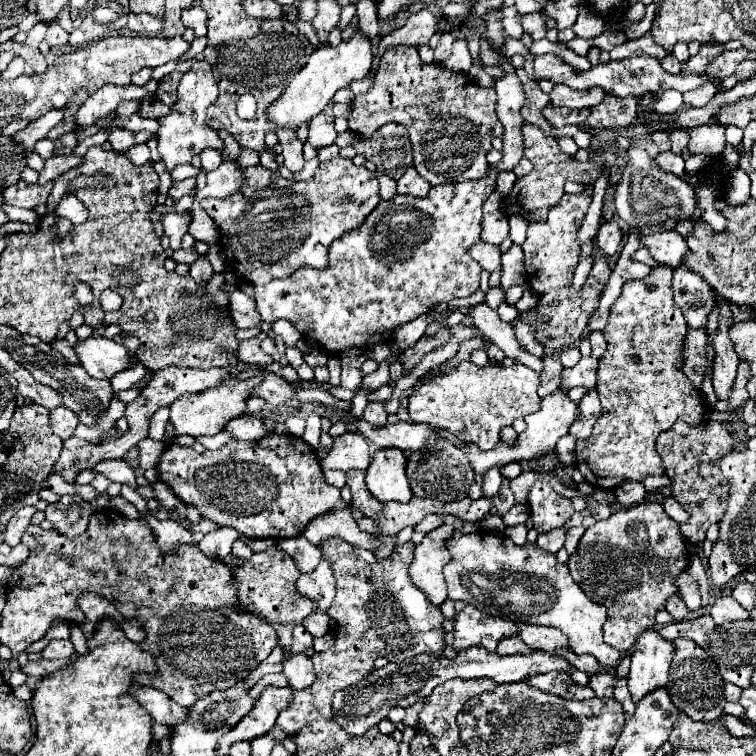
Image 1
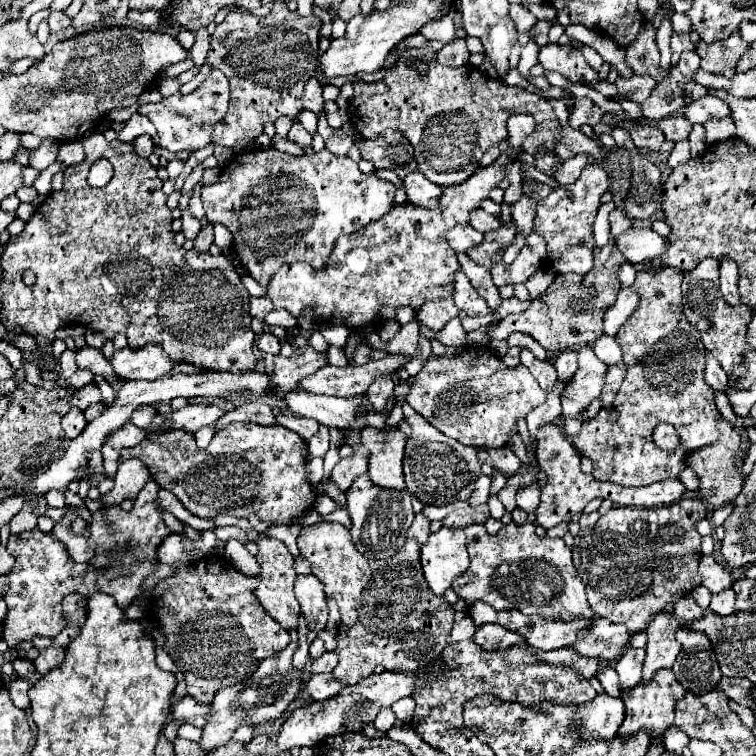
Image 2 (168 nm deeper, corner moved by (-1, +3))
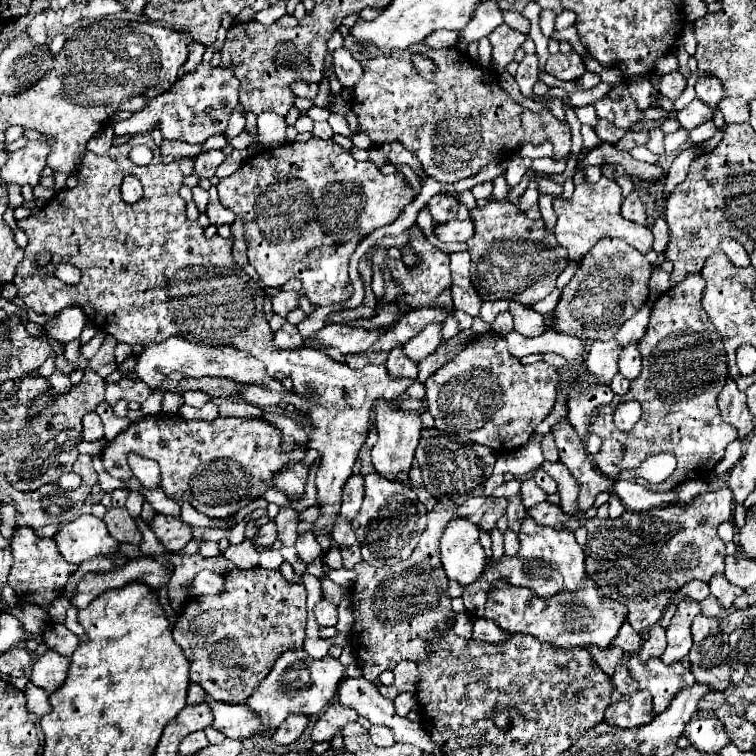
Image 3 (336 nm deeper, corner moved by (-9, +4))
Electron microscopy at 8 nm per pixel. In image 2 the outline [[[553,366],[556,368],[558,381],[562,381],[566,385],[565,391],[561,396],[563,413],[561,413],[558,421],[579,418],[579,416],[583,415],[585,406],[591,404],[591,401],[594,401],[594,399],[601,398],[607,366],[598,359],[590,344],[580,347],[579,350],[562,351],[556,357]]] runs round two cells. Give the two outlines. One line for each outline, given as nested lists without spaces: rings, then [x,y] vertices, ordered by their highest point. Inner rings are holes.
[[[590,344],[577,350],[578,370],[570,386],[565,388],[561,396],[563,413],[558,421],[579,418],[583,415],[585,406],[596,398],[601,398],[607,366],[598,359]]]
[[[577,350],[562,351],[553,366],[556,368],[558,381],[562,381],[566,385],[565,388],[569,387],[578,370]]]

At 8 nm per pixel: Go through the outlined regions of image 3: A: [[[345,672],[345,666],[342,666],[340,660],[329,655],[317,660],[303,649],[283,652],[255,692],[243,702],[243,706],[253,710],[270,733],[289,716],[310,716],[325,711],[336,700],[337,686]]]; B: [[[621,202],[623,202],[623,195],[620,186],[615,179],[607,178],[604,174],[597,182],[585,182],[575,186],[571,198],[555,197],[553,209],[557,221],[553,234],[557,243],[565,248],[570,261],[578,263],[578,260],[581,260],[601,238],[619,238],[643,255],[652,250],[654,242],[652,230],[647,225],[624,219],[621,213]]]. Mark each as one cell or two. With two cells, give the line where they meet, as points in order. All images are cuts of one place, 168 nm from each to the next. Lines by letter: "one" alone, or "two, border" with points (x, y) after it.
A: one
B: one

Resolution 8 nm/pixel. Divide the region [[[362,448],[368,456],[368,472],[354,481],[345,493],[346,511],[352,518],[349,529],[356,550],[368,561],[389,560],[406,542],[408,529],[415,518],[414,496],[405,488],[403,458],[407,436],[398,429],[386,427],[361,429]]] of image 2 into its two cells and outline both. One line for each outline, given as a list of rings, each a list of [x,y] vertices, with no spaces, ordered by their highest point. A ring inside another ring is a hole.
[[[386,427],[361,429],[362,448],[368,456],[368,477],[374,485],[385,489],[405,489],[403,458],[407,436],[398,429]]]
[[[368,474],[357,477],[345,493],[346,511],[352,518],[349,529],[356,550],[368,561],[389,560],[406,542],[408,529],[415,518],[414,496],[408,488],[385,489],[374,485]]]

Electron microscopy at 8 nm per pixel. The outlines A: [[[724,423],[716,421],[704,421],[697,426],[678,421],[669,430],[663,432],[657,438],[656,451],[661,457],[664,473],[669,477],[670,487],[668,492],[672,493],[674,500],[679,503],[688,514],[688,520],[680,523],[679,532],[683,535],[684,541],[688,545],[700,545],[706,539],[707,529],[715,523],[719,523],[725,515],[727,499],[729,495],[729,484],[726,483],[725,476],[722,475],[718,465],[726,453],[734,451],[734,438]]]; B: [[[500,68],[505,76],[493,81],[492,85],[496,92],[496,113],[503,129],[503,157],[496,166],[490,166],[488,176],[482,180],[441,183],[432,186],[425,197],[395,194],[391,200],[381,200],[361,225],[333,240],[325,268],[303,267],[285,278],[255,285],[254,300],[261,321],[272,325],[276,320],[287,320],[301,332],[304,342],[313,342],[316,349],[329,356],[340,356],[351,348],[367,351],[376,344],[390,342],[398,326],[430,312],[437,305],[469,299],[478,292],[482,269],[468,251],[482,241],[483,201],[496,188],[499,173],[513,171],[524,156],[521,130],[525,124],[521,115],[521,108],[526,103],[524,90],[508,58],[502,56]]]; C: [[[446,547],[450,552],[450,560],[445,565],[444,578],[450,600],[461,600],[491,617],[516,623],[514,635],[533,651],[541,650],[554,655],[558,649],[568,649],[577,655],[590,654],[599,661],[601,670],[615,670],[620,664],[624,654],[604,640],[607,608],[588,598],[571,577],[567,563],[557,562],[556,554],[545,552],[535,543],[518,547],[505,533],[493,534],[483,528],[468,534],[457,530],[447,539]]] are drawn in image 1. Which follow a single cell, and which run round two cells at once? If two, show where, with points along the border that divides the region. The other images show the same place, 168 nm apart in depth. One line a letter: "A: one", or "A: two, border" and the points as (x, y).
A: one
B: one
C: two, border (516, 623), (523, 622), (556, 627), (564, 635), (569, 649)

